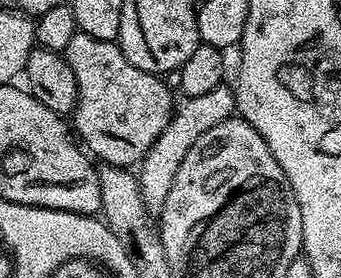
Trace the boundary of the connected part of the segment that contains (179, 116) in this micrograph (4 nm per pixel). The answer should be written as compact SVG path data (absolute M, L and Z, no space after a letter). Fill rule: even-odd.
M228 85L210 89L210 93L202 93L202 97L185 98L183 102L181 107L179 104L166 129L162 129L158 141L154 141L154 145L138 164L142 201L152 213L158 213L164 208L166 193L170 193L170 185L174 181L178 165L182 165L182 157L186 157L190 145L194 145L194 141L198 141L198 137L202 137L206 129L214 129L214 125L231 119L237 114L236 92Z

